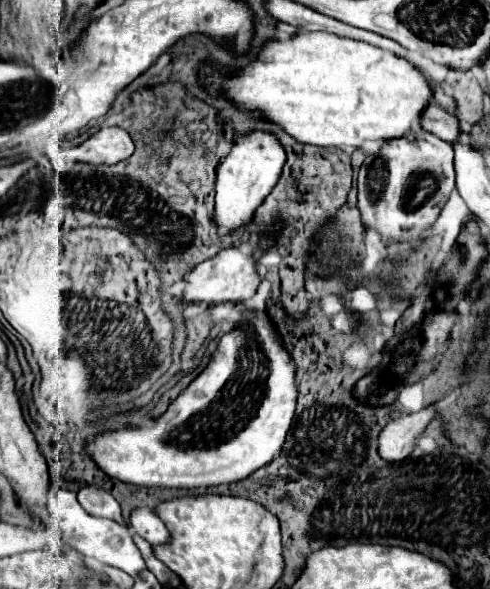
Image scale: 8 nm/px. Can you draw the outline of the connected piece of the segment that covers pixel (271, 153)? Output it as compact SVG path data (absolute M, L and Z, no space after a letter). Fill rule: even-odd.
M256 131L252 135L244 135L236 139L232 151L218 167L214 225L226 231L236 231L240 227L246 227L254 219L256 209L264 203L272 187L278 183L284 161L286 161L286 153L274 135Z

